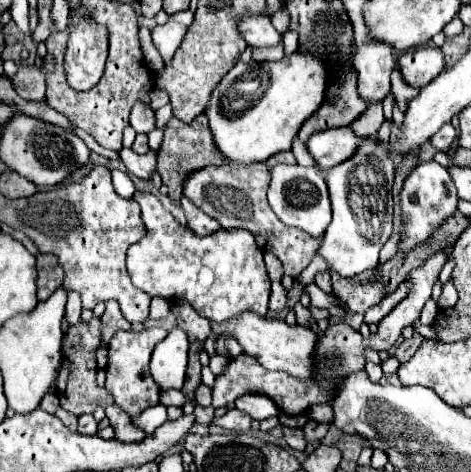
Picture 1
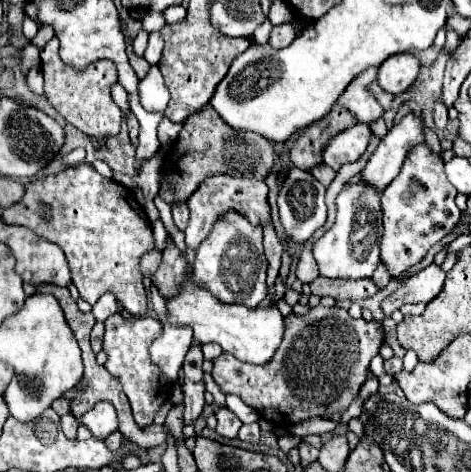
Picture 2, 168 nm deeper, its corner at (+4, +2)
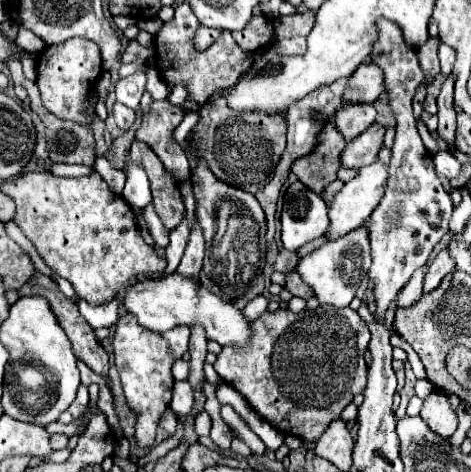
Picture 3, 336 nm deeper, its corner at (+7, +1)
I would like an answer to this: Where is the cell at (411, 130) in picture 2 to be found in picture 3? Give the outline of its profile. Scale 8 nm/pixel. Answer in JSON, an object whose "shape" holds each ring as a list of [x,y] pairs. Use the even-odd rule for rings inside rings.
{"shape":[[[376,159],[374,163],[358,169],[358,175],[336,193],[334,203],[330,205],[328,237],[336,239],[336,235],[344,235],[354,227],[364,225],[368,221],[368,217],[372,215],[372,211],[376,209],[376,203],[380,203],[380,199],[386,191],[386,185],[388,185],[388,163],[382,163],[380,159]]]}

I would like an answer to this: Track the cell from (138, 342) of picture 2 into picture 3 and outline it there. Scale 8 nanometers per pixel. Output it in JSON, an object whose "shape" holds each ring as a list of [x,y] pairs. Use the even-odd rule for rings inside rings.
{"shape":[[[128,313],[118,319],[114,327],[114,339],[112,339],[112,351],[116,359],[116,369],[122,381],[122,389],[128,401],[128,407],[136,415],[136,433],[134,441],[142,449],[150,449],[154,445],[156,429],[158,429],[158,419],[168,407],[172,399],[172,387],[174,379],[170,373],[170,367],[174,359],[164,351],[164,339],[160,333],[144,329],[136,315]]]}

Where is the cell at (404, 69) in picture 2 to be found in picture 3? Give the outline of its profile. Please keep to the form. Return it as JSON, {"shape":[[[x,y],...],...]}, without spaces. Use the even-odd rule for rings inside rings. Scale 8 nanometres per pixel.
{"shape":[[[370,61],[360,65],[356,73],[348,79],[348,95],[344,95],[344,99],[348,103],[356,103],[356,101],[374,103],[384,91],[386,91],[384,71]]]}

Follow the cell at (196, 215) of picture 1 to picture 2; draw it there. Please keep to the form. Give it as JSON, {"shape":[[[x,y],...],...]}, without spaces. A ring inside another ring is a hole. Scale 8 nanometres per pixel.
{"shape":[[[181,202],[179,206],[171,206],[173,210],[173,222],[179,230],[185,230],[187,228],[187,222],[189,222],[189,210],[187,210],[187,204]]]}

